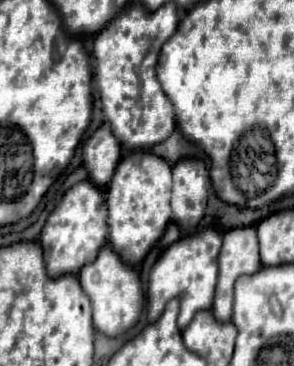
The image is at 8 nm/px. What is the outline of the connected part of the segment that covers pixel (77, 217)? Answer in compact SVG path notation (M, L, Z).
M88 180L72 186L54 212L48 216L46 226L40 234L40 246L44 250L44 262L50 278L58 278L64 274L76 276L82 266L94 262L98 252L106 246L108 226L106 226L106 202L102 192Z

